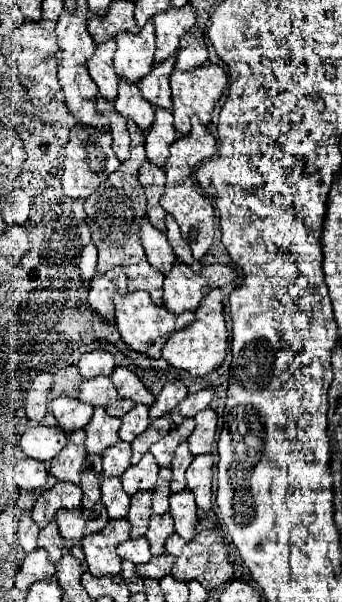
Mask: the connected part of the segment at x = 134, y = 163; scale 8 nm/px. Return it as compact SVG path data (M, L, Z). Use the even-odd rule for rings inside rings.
M128 123L130 127L130 159L126 159L112 175L108 175L108 179L96 189L96 193L92 193L86 201L86 213L88 213L88 225L92 229L92 241L98 247L98 271L106 271L108 267L114 265L124 265L130 269L128 275L128 291L148 291L152 301L156 305L162 305L162 281L164 275L160 271L156 271L152 265L148 265L148 259L144 255L144 247L140 243L140 219L146 215L146 195L144 189L140 187L138 181L138 169L140 163L146 159L144 153L144 133L136 123Z

